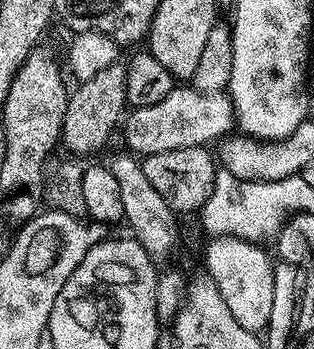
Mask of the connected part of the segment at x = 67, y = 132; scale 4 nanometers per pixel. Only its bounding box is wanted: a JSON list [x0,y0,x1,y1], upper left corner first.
[60,62,127,157]

